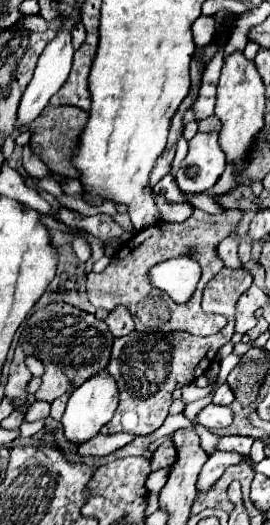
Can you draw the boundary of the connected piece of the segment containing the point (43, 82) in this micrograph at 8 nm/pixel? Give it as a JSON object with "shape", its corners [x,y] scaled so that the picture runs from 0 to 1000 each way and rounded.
{"shape":[[[248,38],[226,65],[211,65],[204,76],[181,80],[181,88],[159,95],[144,118],[137,118],[137,130],[130,130],[130,141],[107,156],[107,164],[93,168],[85,175],[85,187],[70,194],[70,210],[63,210],[63,244],[85,244],[85,240],[107,240],[144,217],[152,210],[181,198],[181,187],[241,160],[248,145],[256,145],[256,133],[263,133],[263,114],[270,114],[270,84],[263,84],[263,65],[256,57],[278,50],[285,42],[278,38]]]}

